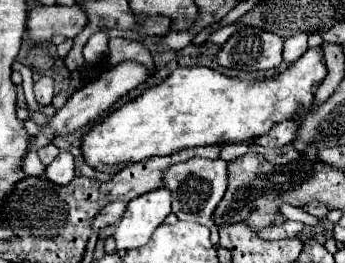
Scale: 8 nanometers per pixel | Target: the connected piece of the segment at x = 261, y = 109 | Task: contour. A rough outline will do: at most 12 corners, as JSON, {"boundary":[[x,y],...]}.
{"boundary":[[322,47],[264,81],[178,67],[82,139],[92,169],[244,143],[308,111]]}

